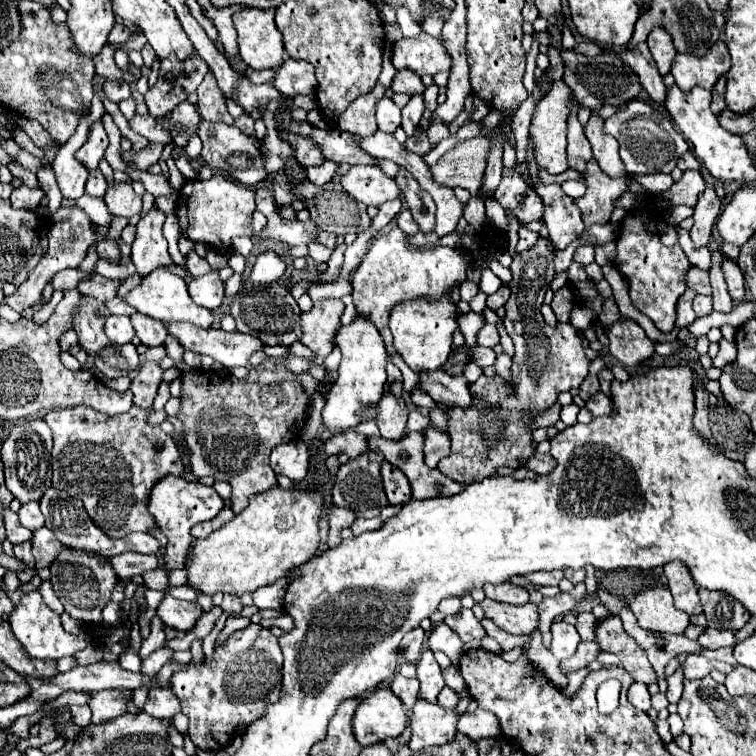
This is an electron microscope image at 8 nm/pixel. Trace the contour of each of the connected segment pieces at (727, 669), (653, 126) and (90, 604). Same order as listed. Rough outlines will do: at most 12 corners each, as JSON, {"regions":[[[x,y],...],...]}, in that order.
{"regions":[[[689,654],[683,662],[687,680],[705,678],[711,670],[727,675],[733,667],[718,660]],[[631,100],[605,120],[629,174],[671,174],[689,150],[669,116]],[[61,550],[49,570],[65,612],[101,622],[117,574],[103,556]]]}

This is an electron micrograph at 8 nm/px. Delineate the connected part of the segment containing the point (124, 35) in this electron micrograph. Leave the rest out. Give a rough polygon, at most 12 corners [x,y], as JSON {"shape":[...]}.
{"shape":[[113,26],[109,44],[123,44],[131,38],[125,26]]}

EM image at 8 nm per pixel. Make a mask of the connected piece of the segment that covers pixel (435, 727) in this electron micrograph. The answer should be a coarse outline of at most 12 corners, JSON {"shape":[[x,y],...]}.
{"shape":[[417,700],[411,750],[455,738],[455,710]]}

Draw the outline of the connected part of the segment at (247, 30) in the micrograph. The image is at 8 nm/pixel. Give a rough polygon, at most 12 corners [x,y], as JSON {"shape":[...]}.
{"shape":[[275,10],[233,14],[239,56],[255,70],[285,58]]}

